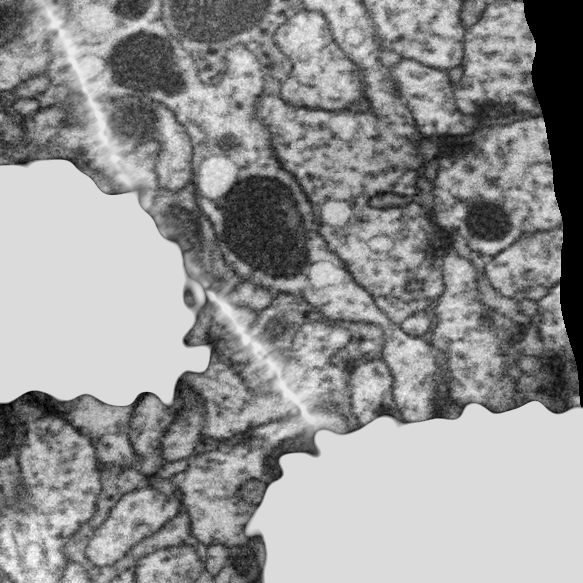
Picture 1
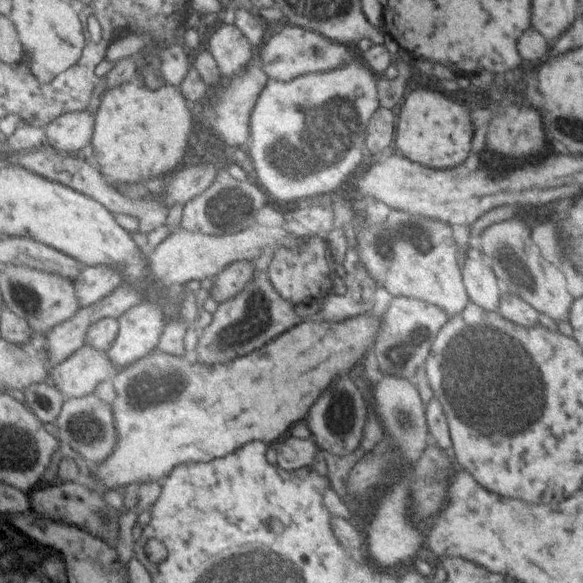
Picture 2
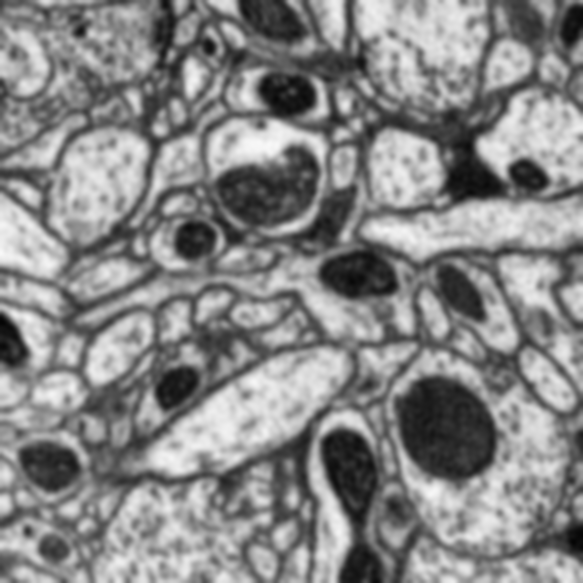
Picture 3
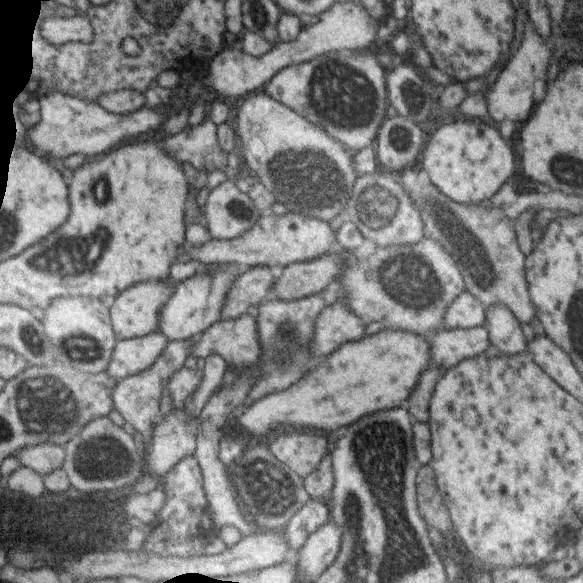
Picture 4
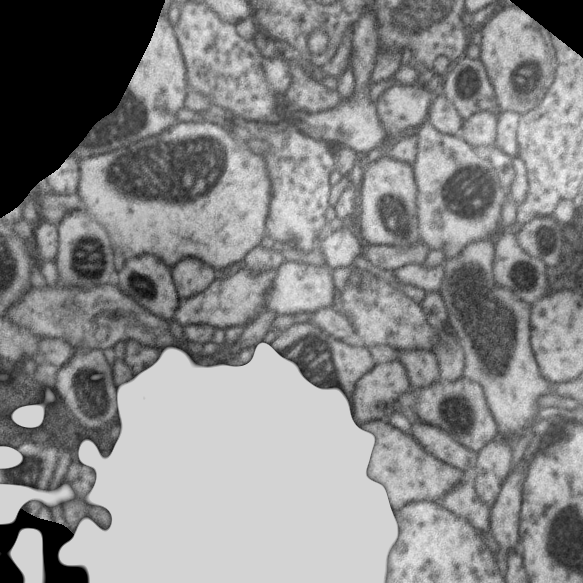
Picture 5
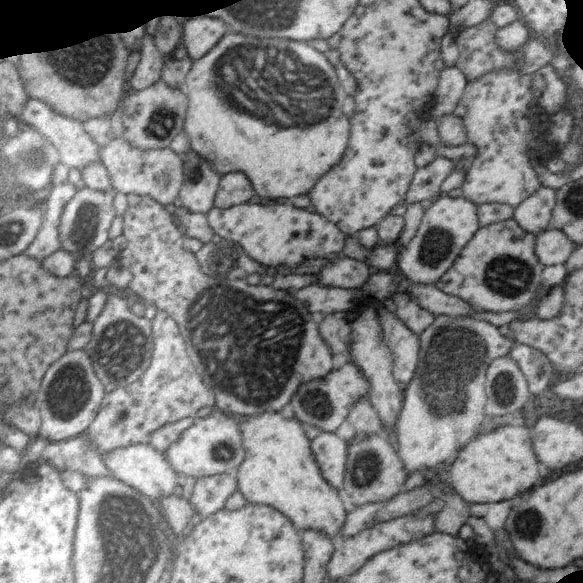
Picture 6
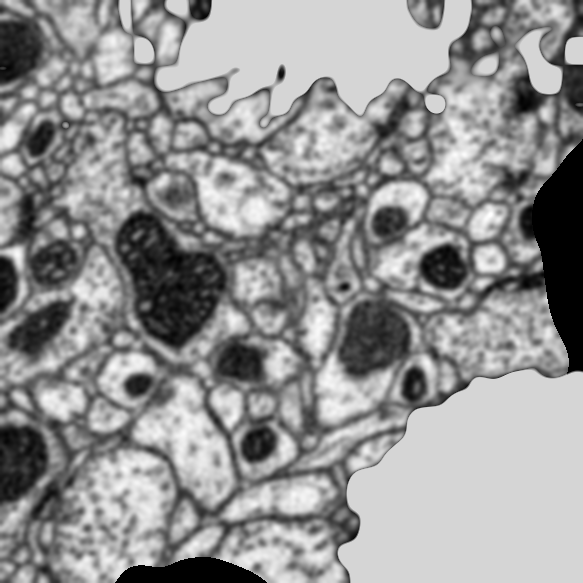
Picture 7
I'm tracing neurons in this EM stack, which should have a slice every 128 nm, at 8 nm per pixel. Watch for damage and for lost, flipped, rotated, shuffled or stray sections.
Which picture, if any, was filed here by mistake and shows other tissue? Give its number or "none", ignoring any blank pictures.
1

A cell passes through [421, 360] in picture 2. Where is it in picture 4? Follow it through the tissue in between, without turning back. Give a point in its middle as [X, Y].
[450, 347]

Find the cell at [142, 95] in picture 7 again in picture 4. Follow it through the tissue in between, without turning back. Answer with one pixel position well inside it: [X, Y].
[51, 404]

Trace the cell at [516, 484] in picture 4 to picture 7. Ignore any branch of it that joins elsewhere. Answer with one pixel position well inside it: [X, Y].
[112, 520]

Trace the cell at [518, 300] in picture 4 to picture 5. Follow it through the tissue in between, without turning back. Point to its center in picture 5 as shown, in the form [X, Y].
[494, 324]

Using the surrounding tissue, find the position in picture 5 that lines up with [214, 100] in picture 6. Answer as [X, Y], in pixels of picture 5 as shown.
[122, 223]

